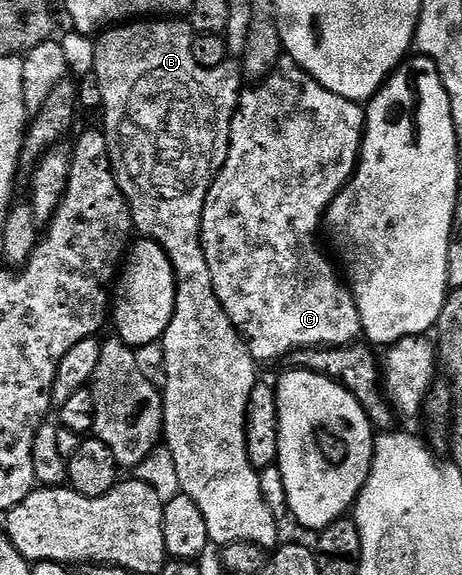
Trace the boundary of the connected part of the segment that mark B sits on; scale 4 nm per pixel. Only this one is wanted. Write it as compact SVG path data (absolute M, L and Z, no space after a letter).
M136 19L131 23L121 23L115 27L109 27L99 34L100 42L96 45L96 73L95 80L99 81L100 89L104 93L104 103L102 114L104 113L104 122L102 128L104 134L108 137L108 152L112 158L112 169L116 172L116 181L123 191L124 197L128 200L128 207L132 211L133 222L138 226L145 238L158 242L168 253L172 260L172 266L176 272L176 313L170 319L170 327L164 333L162 344L165 351L164 372L168 376L168 381L162 388L164 398L164 431L163 440L166 442L166 448L172 453L174 463L177 464L178 479L180 488L185 495L194 499L198 507L203 512L208 527L209 538L216 539L220 537L219 544L226 546L231 541L249 541L258 543L269 551L275 550L281 544L280 525L281 522L274 515L274 511L268 505L268 498L263 491L263 485L260 482L260 473L250 463L248 454L248 404L252 398L254 387L258 383L256 377L256 368L258 362L252 356L247 344L240 332L232 326L232 321L226 315L218 295L214 291L214 283L210 279L210 267L206 263L204 247L200 243L200 228L204 218L204 204L208 198L208 192L212 190L212 185L216 181L216 176L220 174L220 169L226 163L228 158L228 148L232 142L232 116L236 113L237 101L240 100L242 92L242 77L239 72L232 73L228 81L223 77L220 69L207 69L194 59L194 43L197 34L194 32L191 24L184 19Z

